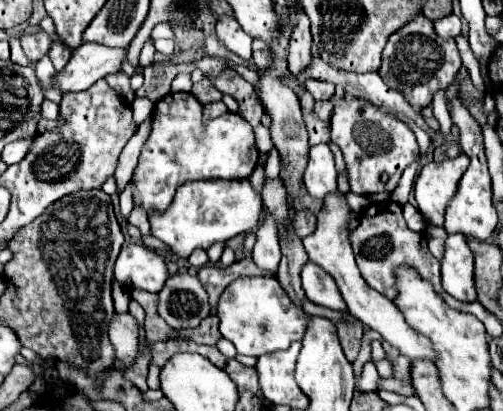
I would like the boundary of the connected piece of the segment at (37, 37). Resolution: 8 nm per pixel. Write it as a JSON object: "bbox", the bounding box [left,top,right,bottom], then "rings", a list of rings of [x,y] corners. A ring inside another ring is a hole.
{"bbox":[21,30,51,64],"rings":[[[39,30],[33,36],[21,36],[21,46],[23,46],[23,52],[27,54],[27,58],[35,64],[37,60],[41,60],[49,52],[51,40],[43,30]]]}

